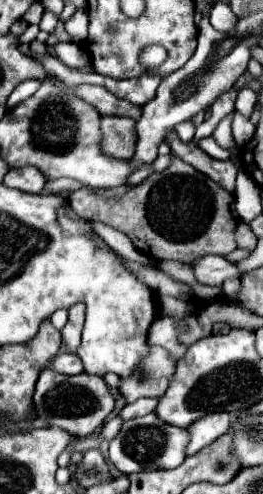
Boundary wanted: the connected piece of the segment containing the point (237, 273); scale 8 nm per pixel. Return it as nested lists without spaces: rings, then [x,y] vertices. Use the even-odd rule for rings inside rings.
[[[201,257],[201,261],[195,261],[193,265],[197,281],[205,285],[223,285],[227,279],[241,279],[245,271],[237,267],[237,263],[227,261],[225,257]]]

